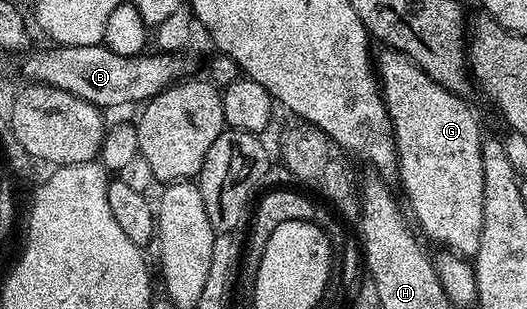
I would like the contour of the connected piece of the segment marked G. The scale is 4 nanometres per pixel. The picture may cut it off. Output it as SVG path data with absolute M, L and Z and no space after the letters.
M382 49L375 58L375 73L379 79L381 87L381 99L385 101L385 107L389 113L389 119L393 125L393 142L397 145L397 165L395 174L401 177L401 186L405 189L405 198L409 201L409 206L413 209L411 218L414 223L421 225L420 233L430 238L433 242L445 246L446 251L452 252L466 260L472 259L479 252L479 240L483 236L483 133L481 134L481 126L477 123L477 118L473 115L471 107L465 103L466 99L460 94L452 94L447 88L440 86L435 80L431 80L431 76L427 76L427 72L423 72L423 68L419 68L409 59L403 52Z

